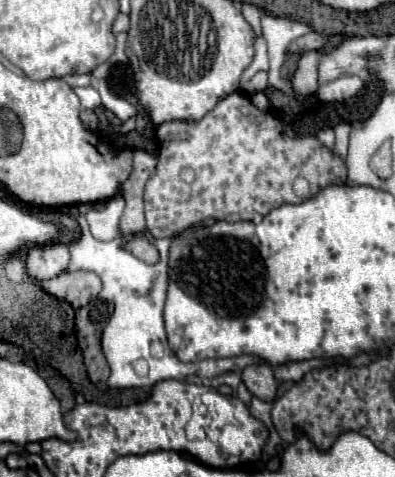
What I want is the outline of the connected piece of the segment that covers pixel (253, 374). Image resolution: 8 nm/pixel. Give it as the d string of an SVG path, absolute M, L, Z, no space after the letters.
M257 364L257 366L247 366L243 372L241 372L241 380L243 384L247 386L247 390L265 400L265 402L273 402L275 394L277 394L277 380L271 372L271 368L267 364Z

